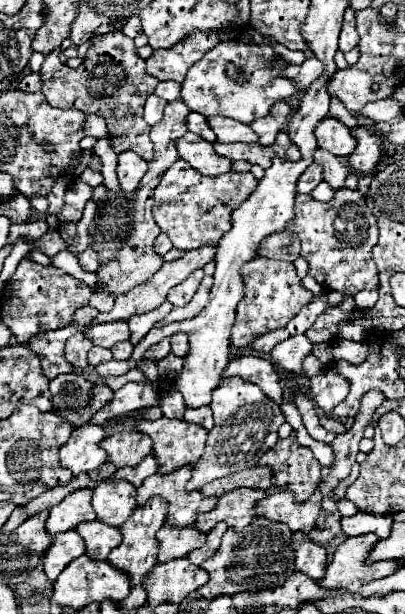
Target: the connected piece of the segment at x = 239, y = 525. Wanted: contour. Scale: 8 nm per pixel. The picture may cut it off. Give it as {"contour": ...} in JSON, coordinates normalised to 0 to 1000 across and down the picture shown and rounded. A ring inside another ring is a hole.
{"contour":[[[580,796],[536,813],[536,822],[516,836],[496,836],[481,849],[481,858],[501,868],[516,868],[541,849],[556,849],[570,862],[605,862],[630,842],[630,822],[654,809],[644,796]]]}

